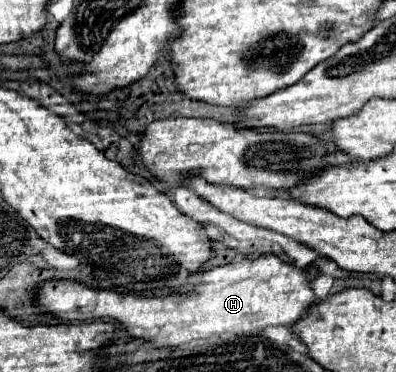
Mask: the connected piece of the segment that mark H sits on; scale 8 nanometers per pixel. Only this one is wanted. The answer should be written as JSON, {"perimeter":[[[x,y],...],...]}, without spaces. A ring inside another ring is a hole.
{"perimeter":[[[262,254],[254,260],[242,258],[226,266],[212,268],[202,274],[200,284],[188,292],[188,294],[170,294],[166,298],[140,298],[134,294],[118,294],[108,290],[92,290],[84,284],[78,284],[74,280],[62,280],[60,282],[48,282],[42,284],[42,292],[38,292],[38,304],[42,312],[50,312],[64,320],[94,320],[94,318],[114,318],[124,324],[124,328],[134,338],[146,338],[152,340],[156,346],[184,346],[194,340],[204,340],[214,334],[258,334],[260,330],[268,326],[278,324],[296,324],[302,314],[308,312],[310,306],[318,304],[320,298],[316,298],[312,290],[312,278],[316,274],[314,266],[296,266],[284,262],[276,254]]]}

